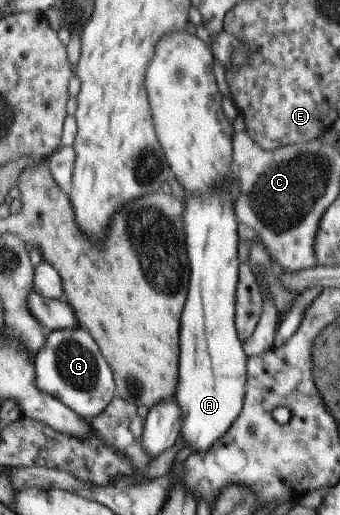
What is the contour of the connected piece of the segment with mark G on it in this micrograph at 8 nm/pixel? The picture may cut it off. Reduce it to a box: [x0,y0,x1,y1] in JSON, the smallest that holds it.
[35,330,116,418]

